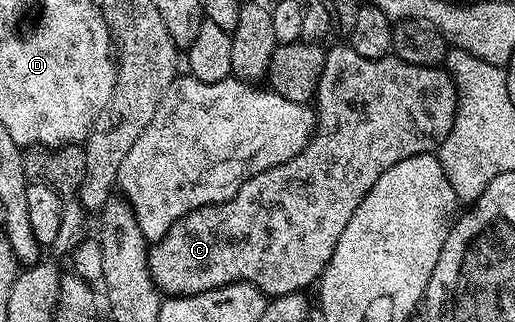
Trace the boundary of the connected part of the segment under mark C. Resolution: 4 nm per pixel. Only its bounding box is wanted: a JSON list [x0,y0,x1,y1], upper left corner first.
[147,43,461,298]

